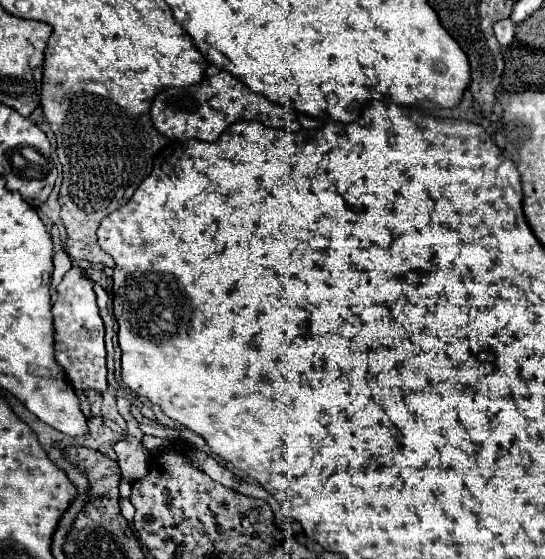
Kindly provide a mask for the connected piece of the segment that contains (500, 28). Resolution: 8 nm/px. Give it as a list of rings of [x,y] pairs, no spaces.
[[[510,18],[506,20],[498,20],[494,24],[494,34],[496,34],[496,40],[502,44],[502,46],[508,46],[514,38],[514,22]]]

